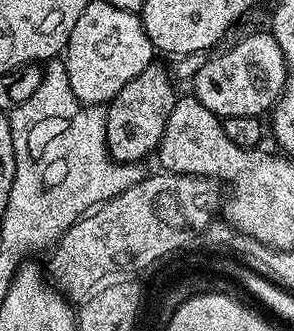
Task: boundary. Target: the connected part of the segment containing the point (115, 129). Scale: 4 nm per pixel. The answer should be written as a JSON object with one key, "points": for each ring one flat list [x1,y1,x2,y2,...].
{"points":[[151,64,130,81,111,98,105,107,105,140,109,148,110,157,115,162,137,162,150,155,157,149,162,139,164,128,167,127,168,118,178,99,175,92,175,83,169,69,159,64]]}

